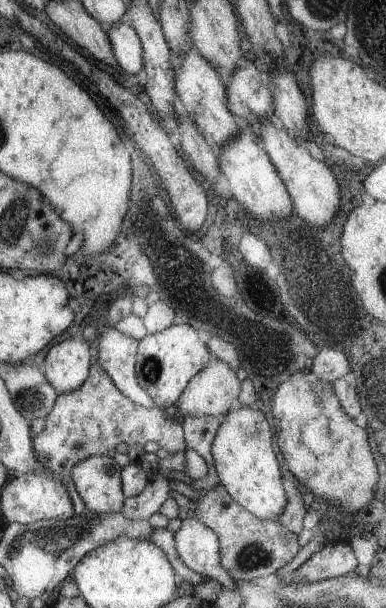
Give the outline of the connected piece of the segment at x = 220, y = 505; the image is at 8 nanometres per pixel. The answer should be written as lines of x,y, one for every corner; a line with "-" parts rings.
219,483
212,490
200,490
195,504
195,519
217,534
220,544
221,566
238,582
251,582
271,576
279,568
291,562
299,552
297,535
291,533
278,521
261,520
247,512
229,496

